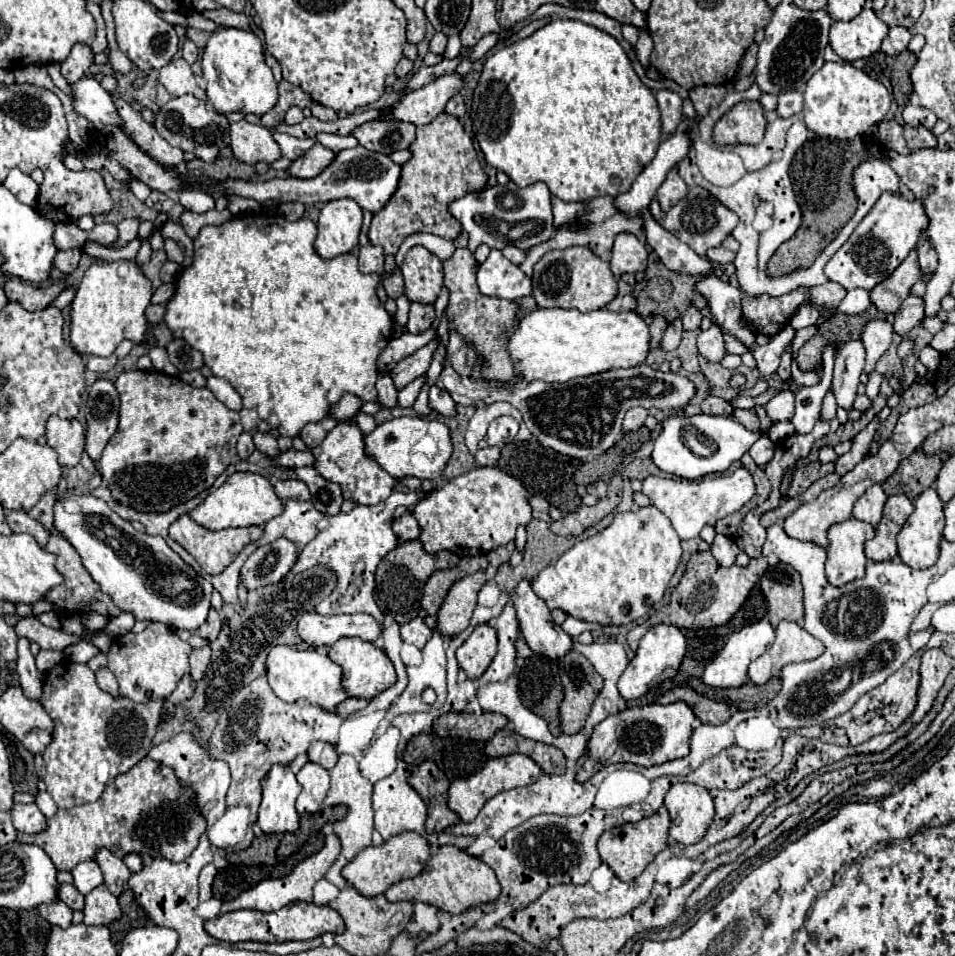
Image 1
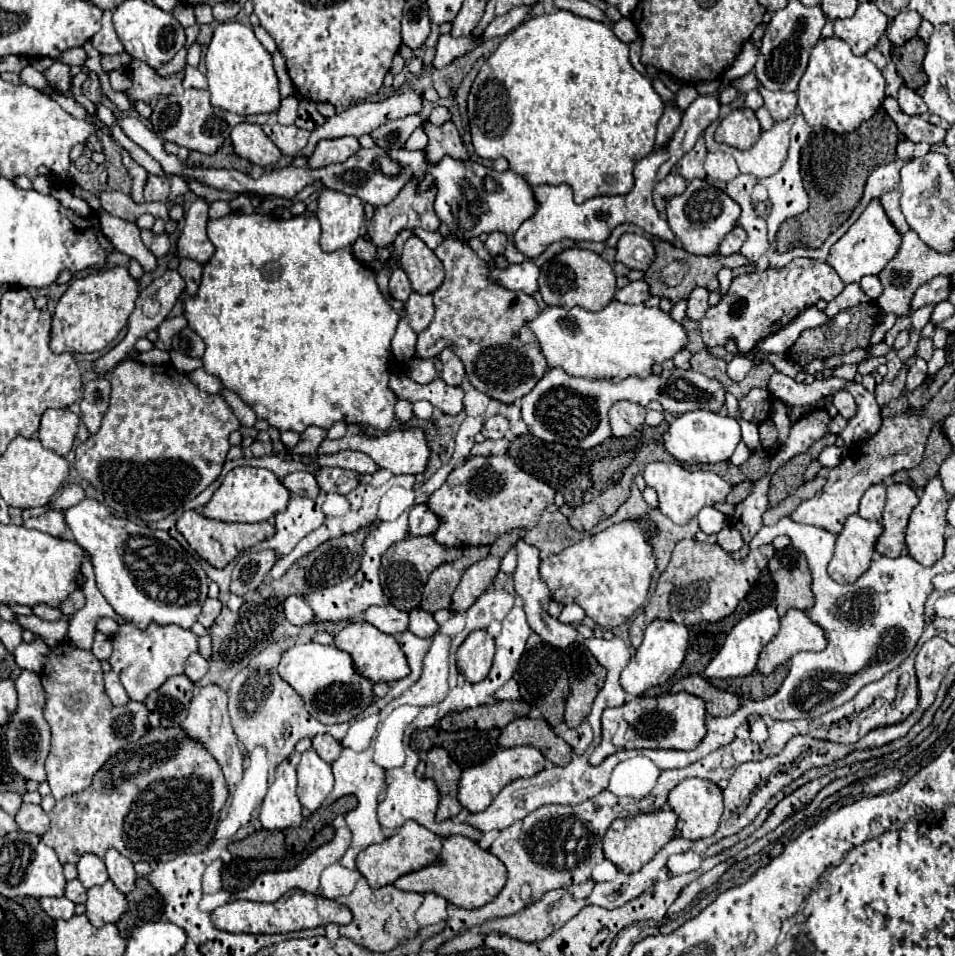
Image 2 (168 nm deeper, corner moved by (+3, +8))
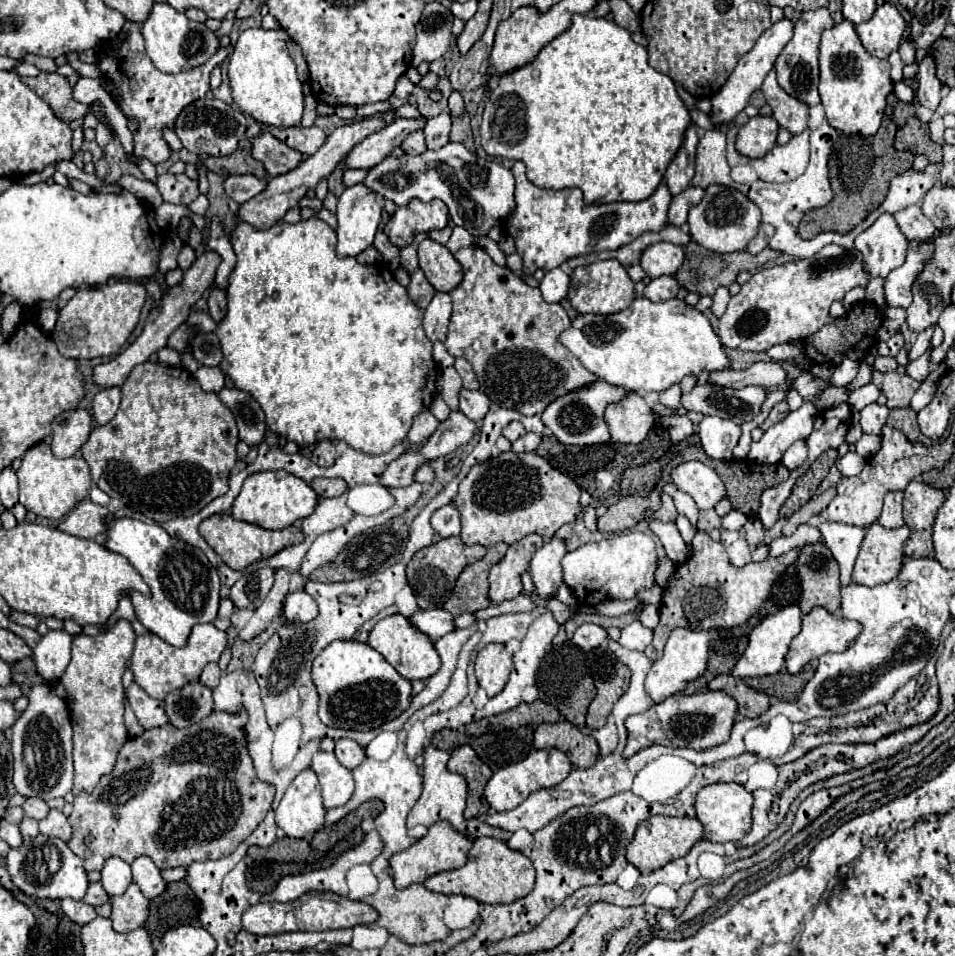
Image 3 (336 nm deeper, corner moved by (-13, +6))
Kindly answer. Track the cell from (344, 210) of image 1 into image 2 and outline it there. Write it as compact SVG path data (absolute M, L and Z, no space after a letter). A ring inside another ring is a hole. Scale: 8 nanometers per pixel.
M324 190L318 198L316 218L322 224L320 246L324 252L350 248L360 236L360 226L364 222L364 204L358 196Z

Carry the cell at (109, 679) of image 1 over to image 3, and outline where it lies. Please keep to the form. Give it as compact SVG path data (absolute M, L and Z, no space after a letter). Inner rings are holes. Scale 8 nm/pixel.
M136 682L126 690L126 698L144 730L168 724L168 718L164 714L164 704L156 698L150 698Z

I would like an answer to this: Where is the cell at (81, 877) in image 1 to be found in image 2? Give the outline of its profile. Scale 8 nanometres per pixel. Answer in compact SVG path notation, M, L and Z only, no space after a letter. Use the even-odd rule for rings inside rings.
M84 854L78 862L78 880L84 888L102 886L108 880L106 864L96 854Z

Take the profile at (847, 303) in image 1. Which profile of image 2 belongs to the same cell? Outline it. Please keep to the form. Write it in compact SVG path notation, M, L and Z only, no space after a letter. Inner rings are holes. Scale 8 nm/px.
M864 276L864 278L860 280L860 286L862 286L862 290L864 290L872 300L878 300L880 294L882 294L882 290L884 290L878 276Z

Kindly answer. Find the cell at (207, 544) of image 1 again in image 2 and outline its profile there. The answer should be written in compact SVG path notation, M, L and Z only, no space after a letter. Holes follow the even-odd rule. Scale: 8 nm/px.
M186 510L180 518L178 518L178 530L182 532L182 536L188 540L188 544L200 554L200 558L204 558L206 562L210 562L214 568L224 568L228 562L232 562L242 550L270 538L276 534L276 528L270 522L256 522L256 524L240 524L240 522L218 522L218 520L210 520L202 514L198 514L196 510Z

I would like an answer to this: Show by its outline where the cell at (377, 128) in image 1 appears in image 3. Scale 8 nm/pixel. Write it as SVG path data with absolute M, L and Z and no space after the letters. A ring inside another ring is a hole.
M422 130L410 132L410 134L404 138L404 142L402 142L400 148L402 148L406 154L422 154L422 152L426 152L424 132L422 132Z

